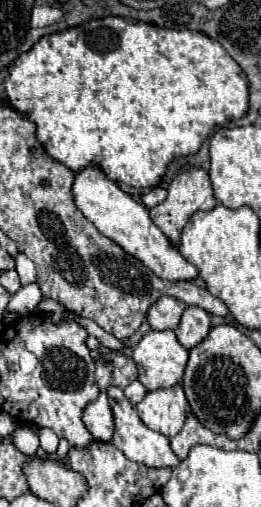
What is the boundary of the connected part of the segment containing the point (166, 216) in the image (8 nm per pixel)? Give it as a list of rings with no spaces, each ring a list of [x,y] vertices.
[[[188,169],[176,175],[176,179],[168,187],[168,197],[164,203],[150,209],[150,219],[162,229],[162,233],[168,237],[168,241],[178,247],[178,239],[182,233],[182,227],[194,215],[196,211],[210,211],[216,207],[216,197],[212,193],[212,185],[208,179],[208,173],[202,169]]]

